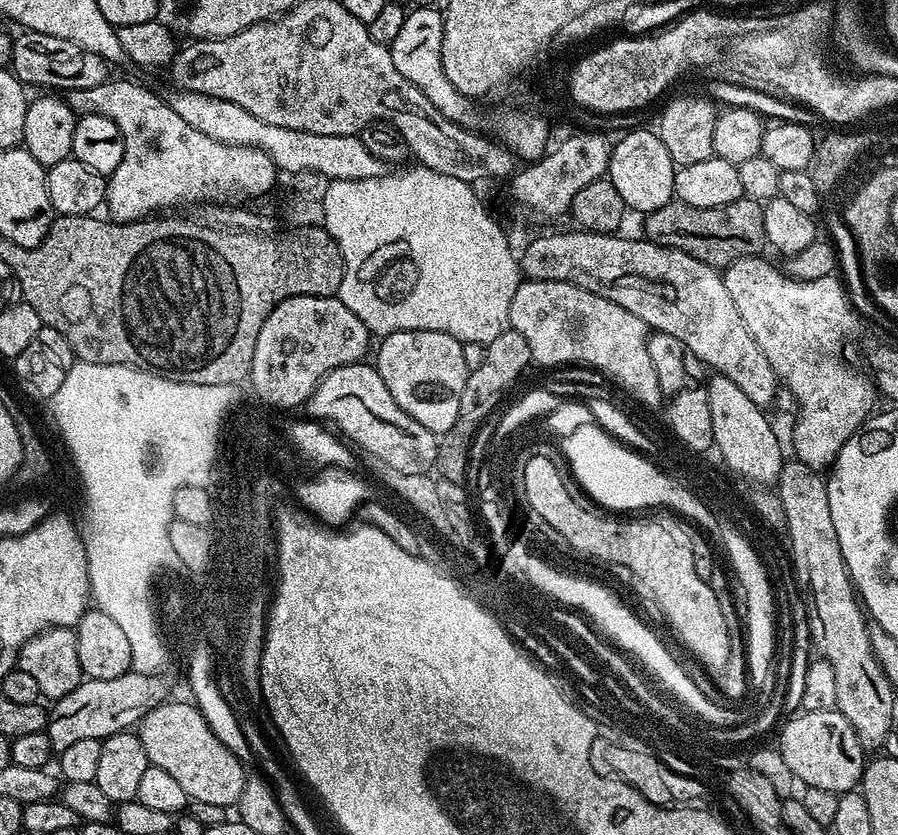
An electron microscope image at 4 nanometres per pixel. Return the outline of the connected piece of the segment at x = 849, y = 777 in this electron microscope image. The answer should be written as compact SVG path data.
M801 711L793 720L785 719L780 732L778 749L786 765L801 785L834 793L853 791L864 779L866 749L858 734L842 713Z

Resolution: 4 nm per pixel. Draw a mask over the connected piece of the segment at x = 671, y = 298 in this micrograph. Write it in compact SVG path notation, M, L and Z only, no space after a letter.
M575 231L534 237L524 253L519 253L521 273L530 280L570 282L622 306L622 310L630 310L630 314L638 314L649 329L674 334L700 359L701 365L730 378L750 397L750 402L771 409L778 389L774 366L754 342L754 334L746 330L746 322L742 322L742 314L734 307L717 269L690 258L682 250L651 244L643 238L631 240L625 234Z

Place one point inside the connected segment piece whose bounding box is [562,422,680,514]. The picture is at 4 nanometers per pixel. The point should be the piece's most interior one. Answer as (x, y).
(619, 478)

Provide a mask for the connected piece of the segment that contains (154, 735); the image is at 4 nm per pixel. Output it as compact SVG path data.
M195 703L159 704L141 718L138 735L148 755L148 763L162 766L186 790L189 801L211 802L231 809L244 792L245 765L215 737Z

